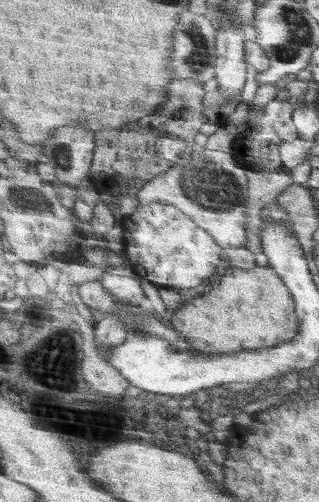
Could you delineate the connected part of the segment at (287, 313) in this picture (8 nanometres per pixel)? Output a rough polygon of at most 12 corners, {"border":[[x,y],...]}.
{"border":[[271,265],[227,266],[173,325],[196,351],[275,348],[301,329]]}

